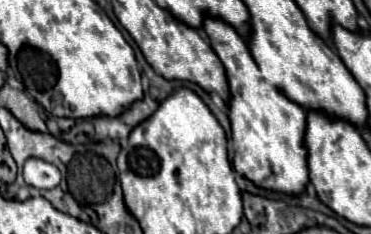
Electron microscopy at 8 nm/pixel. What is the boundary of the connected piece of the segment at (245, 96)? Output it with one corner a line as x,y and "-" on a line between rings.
207,18
203,24
203,30
209,38
211,48
215,50
215,54
219,56
219,60
223,62
225,70
227,70
227,80
229,80
229,92
231,92
231,100
229,100
229,118
231,118
231,128
233,128
233,146
235,146
235,154
233,154
233,166
235,170
251,180
255,186
271,190
271,192
283,192
289,196
297,196
305,192
305,186
309,182
309,172
307,172
307,150
305,150
305,122
307,122
307,110
297,106
295,102
287,100
279,90
269,88
261,76
259,76
259,68
249,52
247,42
223,20
219,18

